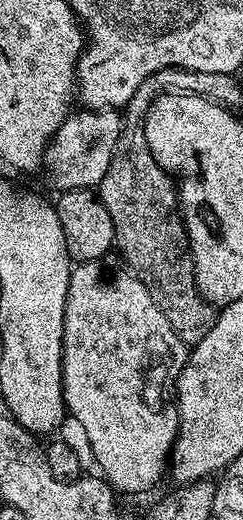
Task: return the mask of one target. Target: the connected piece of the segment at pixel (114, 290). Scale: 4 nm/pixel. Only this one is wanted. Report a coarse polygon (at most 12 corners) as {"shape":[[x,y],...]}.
{"shape":[[77,263],[63,393],[114,492],[177,439],[187,345],[124,266]]}

